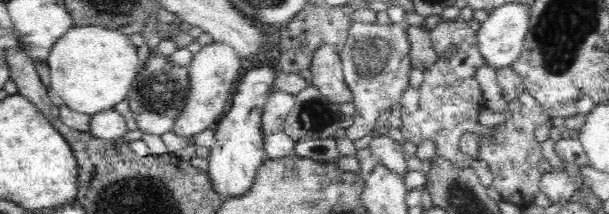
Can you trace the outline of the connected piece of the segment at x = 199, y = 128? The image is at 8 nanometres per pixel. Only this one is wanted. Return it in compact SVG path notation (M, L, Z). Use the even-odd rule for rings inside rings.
M213 41L209 45L202 46L201 50L193 56L191 64L187 66L188 90L184 96L184 108L177 115L172 131L179 136L192 137L203 132L206 128L212 128L225 110L227 98L236 90L237 78L241 72L242 61L237 52L229 45Z

